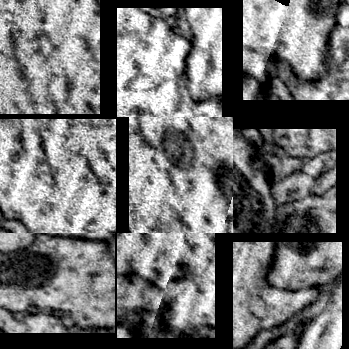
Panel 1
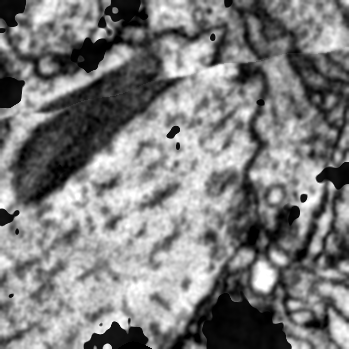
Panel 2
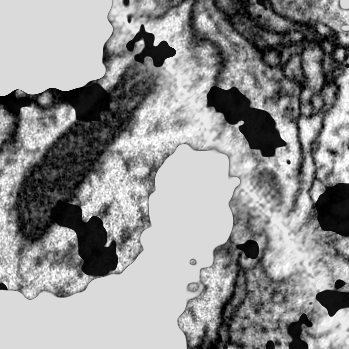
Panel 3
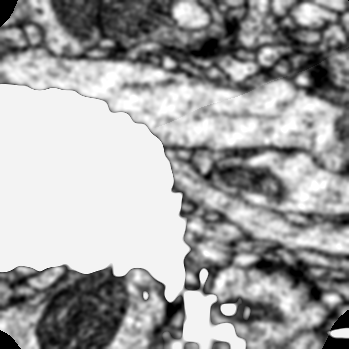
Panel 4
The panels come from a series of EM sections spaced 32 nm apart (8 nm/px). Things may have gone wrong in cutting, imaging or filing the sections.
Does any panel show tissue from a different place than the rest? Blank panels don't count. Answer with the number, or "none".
4

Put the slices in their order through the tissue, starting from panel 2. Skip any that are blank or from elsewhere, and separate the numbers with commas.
2, 3, 1

